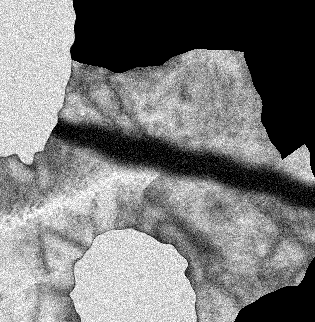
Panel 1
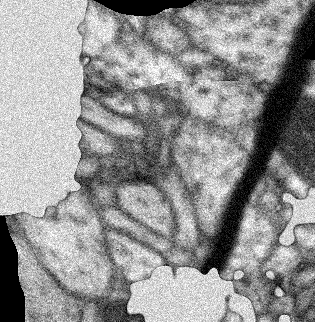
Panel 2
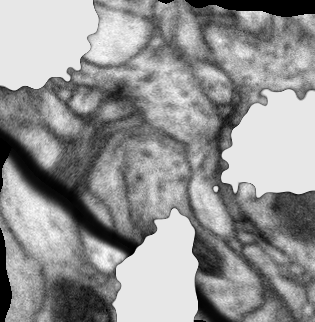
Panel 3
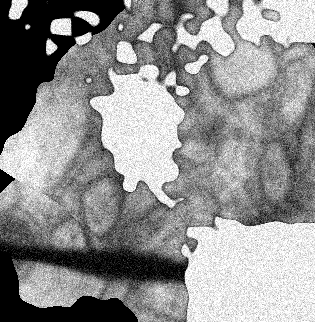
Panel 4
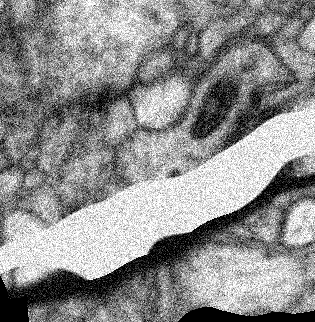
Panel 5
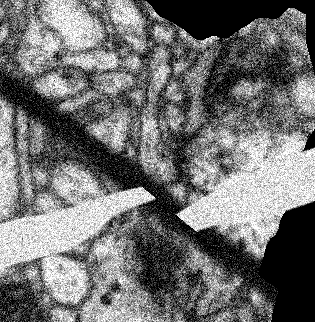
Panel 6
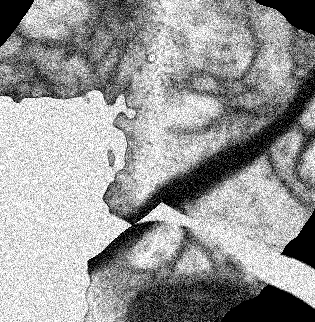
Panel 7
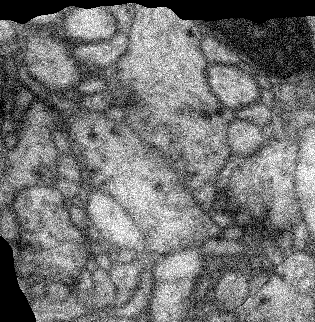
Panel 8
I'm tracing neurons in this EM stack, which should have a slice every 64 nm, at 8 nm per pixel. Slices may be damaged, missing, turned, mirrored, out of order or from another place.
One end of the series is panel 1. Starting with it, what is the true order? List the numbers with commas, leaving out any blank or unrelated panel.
1, 2, 3, 4, 5, 6, 7, 8

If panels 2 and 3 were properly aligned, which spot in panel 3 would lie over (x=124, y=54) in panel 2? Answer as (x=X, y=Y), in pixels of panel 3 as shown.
(x=142, y=59)

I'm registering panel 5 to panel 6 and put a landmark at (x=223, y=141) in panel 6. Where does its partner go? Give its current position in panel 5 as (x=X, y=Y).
(x=79, y=62)

